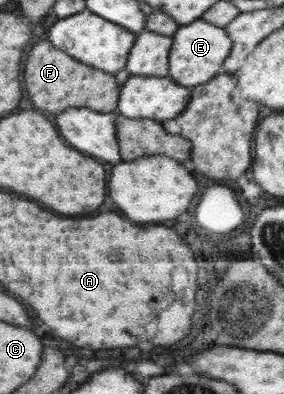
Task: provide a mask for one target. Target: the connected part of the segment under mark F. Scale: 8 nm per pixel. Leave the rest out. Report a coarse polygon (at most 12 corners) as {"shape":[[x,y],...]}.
{"shape":[[49,41],[27,55],[35,107],[116,111],[111,73]]}

